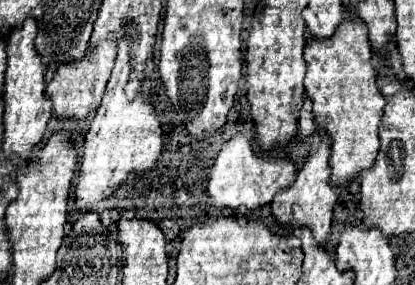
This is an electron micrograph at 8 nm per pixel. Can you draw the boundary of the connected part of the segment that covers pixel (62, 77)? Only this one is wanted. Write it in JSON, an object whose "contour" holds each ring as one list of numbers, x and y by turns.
{"contour":[[105,40,105,42,99,42,99,46,95,50,87,52,85,58,81,58,79,62,63,64,55,72,55,78,47,84,47,98,53,104,51,114,55,118,87,120,87,116,93,114,101,104,107,80,111,76,113,64,115,64,115,58,117,58,117,44,111,40]]}

